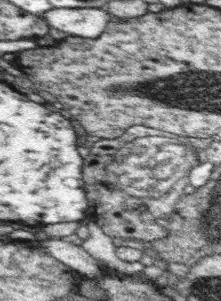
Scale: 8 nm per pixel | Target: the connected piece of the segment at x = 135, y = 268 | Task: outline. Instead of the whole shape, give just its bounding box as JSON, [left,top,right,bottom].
[79,219,146,275]

